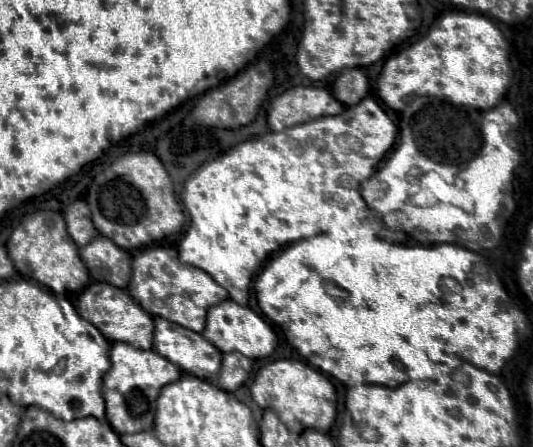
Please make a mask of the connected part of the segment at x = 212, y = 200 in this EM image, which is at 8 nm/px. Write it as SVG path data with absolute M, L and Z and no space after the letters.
M368 96L368 98L360 100L356 106L346 108L346 112L342 112L342 114L338 114L338 116L324 116L324 118L318 118L318 120L310 120L310 122L304 122L304 124L298 124L298 126L292 126L292 128L286 128L284 132L268 132L264 134L264 136L258 136L258 138L252 138L252 140L244 140L244 142L234 144L230 150L226 150L226 152L220 154L218 158L214 158L214 160L203 164L198 172L194 172L194 174L184 182L181 201L185 212L190 218L190 228L188 228L188 232L184 234L184 238L182 238L177 245L180 262L192 264L192 266L196 266L196 268L202 268L202 270L204 270L206 274L210 274L218 284L222 284L222 288L228 290L228 294L230 294L230 298L232 298L234 302L249 307L264 319L270 319L260 310L260 306L258 306L254 282L256 282L256 276L260 273L256 272L260 272L260 270L264 268L264 264L268 264L280 250L284 250L284 248L290 246L290 244L296 244L296 242L314 238L314 236L318 236L318 234L336 234L336 232L352 230L353 227L350 227L348 214L354 216L354 218L358 218L358 220L370 218L372 212L366 208L366 204L364 204L364 200L362 200L362 196L360 196L360 184L374 174L376 164L382 160L382 156L386 154L386 150L394 144L394 138L396 138L396 126L394 126L394 122L388 118L388 114L382 110L382 106L380 106L374 98Z

